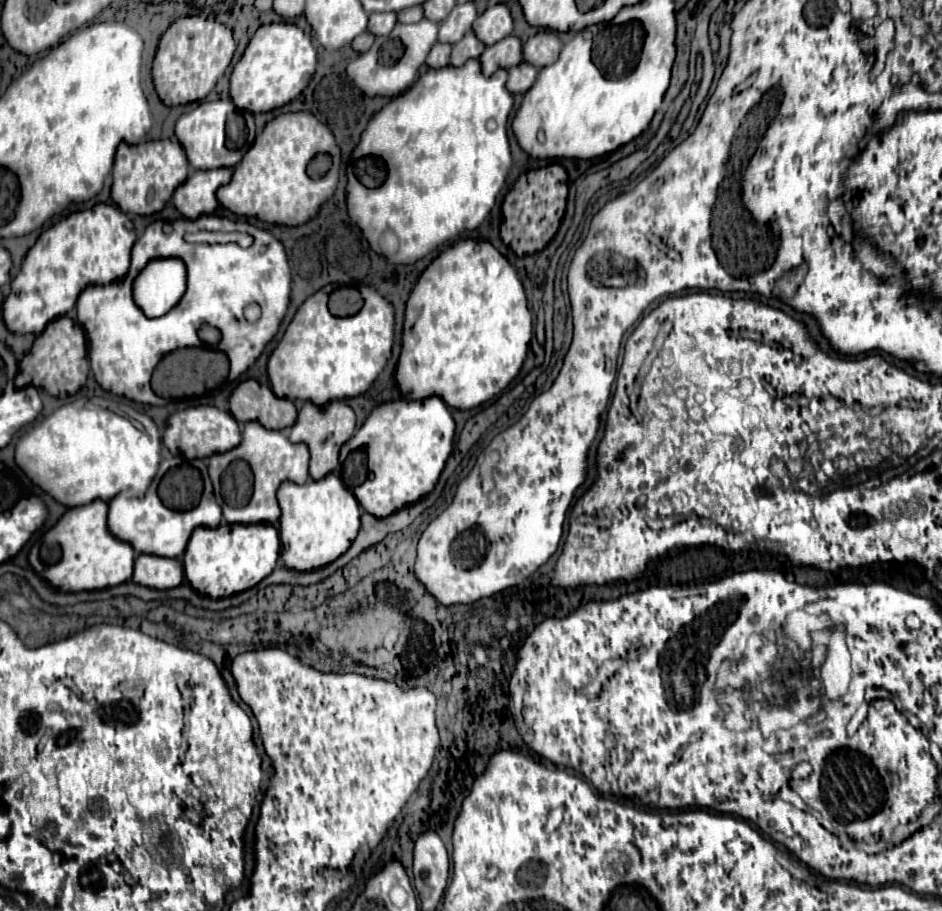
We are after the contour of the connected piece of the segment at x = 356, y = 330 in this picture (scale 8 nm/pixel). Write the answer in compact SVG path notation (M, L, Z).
M365 289L365 305L351 317L333 317L327 309L327 291L311 295L295 313L283 339L273 349L267 371L277 397L311 401L317 407L333 399L357 397L383 371L393 347L393 309L375 289Z

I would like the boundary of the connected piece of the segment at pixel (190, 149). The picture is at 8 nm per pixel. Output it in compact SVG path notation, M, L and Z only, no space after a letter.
M203 101L197 109L181 115L175 123L175 135L195 169L219 169L219 167L233 167L241 161L247 147L239 151L229 151L225 147L225 119L231 111L231 101Z

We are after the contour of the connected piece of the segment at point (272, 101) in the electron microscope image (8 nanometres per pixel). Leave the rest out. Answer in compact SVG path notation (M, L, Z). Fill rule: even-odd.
M271 23L261 25L251 37L245 53L231 73L231 99L239 109L265 113L293 101L311 81L317 65L317 51L311 37L297 25Z

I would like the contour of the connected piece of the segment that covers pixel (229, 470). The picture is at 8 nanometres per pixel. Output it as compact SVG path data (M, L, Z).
M249 421L243 427L243 439L241 443L227 451L227 453L215 453L209 461L209 477L213 483L213 491L217 497L219 507L223 509L223 517L229 525L237 523L271 523L277 525L281 517L279 503L275 499L275 491L283 481L293 483L305 483L309 479L309 449L303 443L291 443L281 431L271 431L259 425L257 421Z

